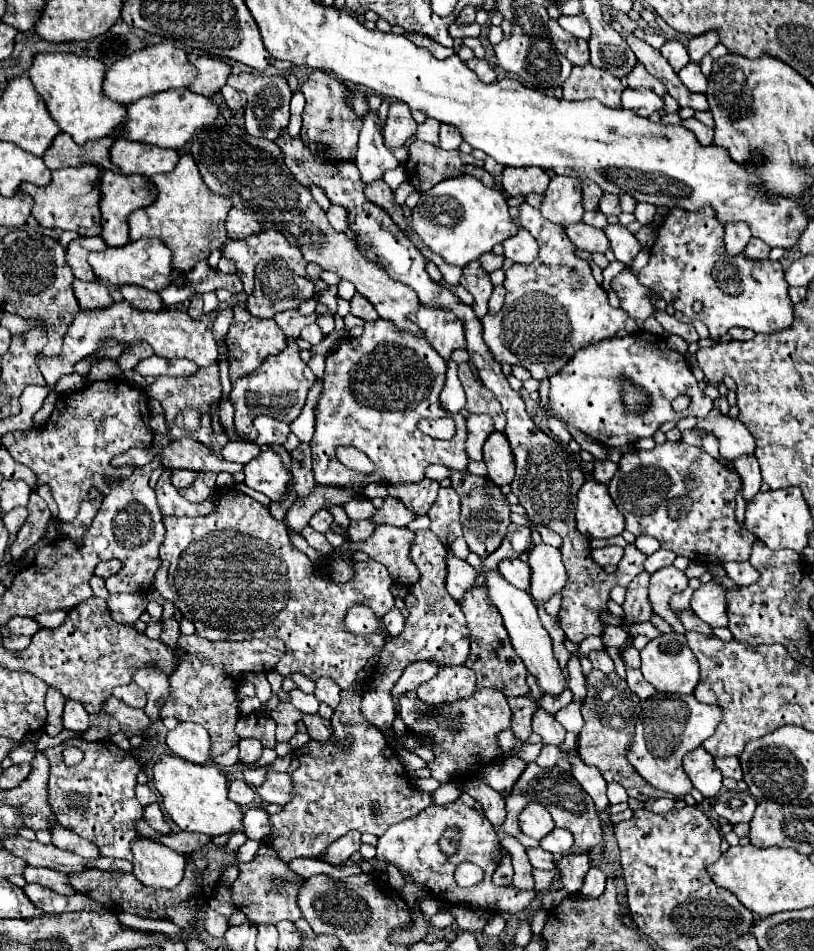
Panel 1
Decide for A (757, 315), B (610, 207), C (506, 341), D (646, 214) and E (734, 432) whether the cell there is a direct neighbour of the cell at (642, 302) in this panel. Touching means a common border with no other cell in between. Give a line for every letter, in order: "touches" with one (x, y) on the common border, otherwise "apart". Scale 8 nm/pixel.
A: touches (643, 284)
B: apart
C: touches (624, 311)
D: apart
E: apart

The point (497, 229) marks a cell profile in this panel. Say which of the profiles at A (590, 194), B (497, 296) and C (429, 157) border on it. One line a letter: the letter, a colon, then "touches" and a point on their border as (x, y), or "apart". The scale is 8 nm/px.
A: apart
B: apart
C: touches (443, 180)

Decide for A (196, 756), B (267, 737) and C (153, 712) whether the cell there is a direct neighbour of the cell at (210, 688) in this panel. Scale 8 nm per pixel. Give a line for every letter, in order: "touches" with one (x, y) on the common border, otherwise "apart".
A: touches (205, 729)
B: touches (235, 726)
C: touches (167, 698)

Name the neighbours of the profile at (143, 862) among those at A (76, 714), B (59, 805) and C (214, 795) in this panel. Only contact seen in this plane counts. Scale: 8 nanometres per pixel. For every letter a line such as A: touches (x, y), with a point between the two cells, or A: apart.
A: apart
B: touches (131, 848)
C: apart

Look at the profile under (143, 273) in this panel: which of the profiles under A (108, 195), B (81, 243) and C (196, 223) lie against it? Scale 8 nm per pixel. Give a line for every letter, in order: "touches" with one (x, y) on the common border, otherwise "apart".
A: touches (120, 245)
B: touches (91, 266)
C: touches (163, 243)

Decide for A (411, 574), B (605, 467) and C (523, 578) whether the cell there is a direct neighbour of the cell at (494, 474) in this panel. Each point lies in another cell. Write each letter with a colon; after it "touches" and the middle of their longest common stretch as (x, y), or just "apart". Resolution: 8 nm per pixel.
A: apart
B: apart
C: apart

